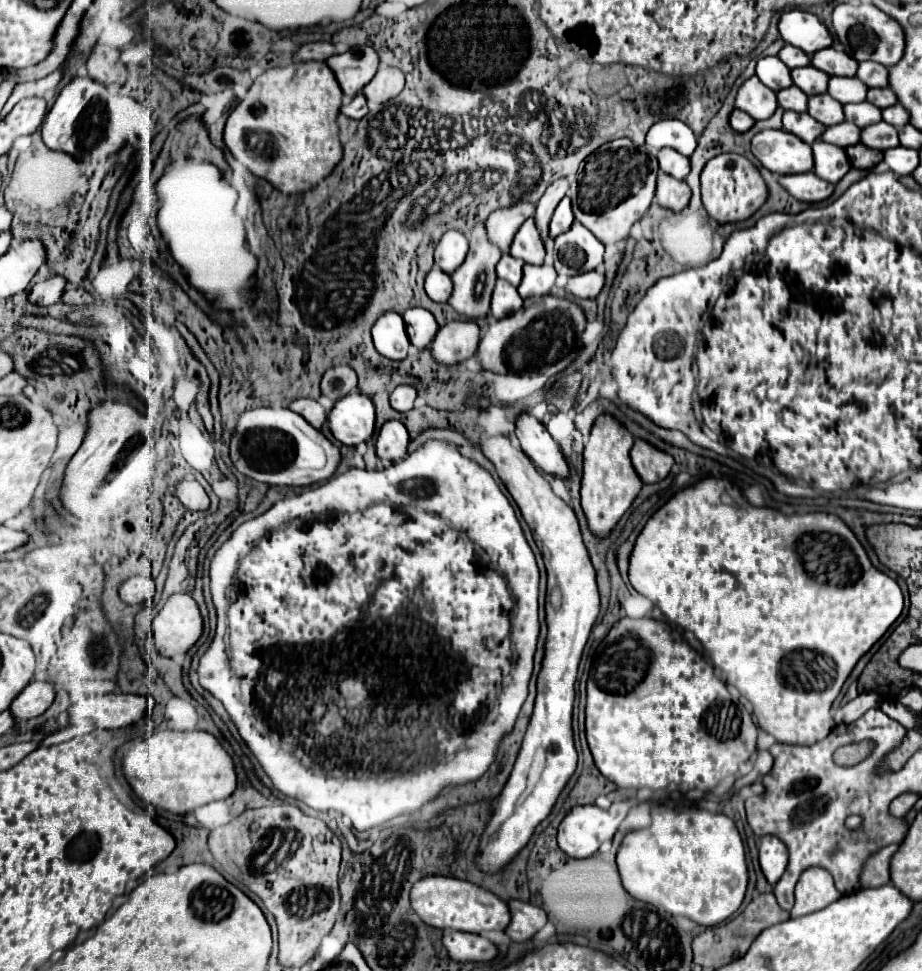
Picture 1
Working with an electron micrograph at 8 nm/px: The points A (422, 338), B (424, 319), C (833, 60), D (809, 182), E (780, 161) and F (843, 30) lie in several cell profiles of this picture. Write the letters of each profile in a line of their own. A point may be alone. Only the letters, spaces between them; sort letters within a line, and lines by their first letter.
A B
C
D
E
F

